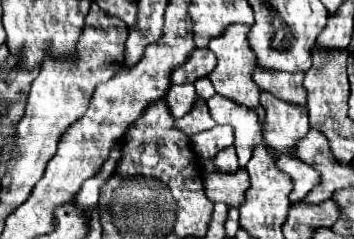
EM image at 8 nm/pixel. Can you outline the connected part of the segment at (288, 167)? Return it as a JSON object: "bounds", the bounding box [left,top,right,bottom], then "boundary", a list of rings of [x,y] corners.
{"bounds":[277,153,319,203],"boundary":[[[279,153],[277,157],[277,165],[283,173],[287,173],[293,181],[293,191],[289,195],[289,199],[295,203],[295,201],[301,201],[309,191],[311,187],[315,187],[319,183],[319,175],[315,173],[315,169],[311,169],[309,165],[305,165],[303,161],[295,159],[295,157],[287,157],[283,153]]]}

